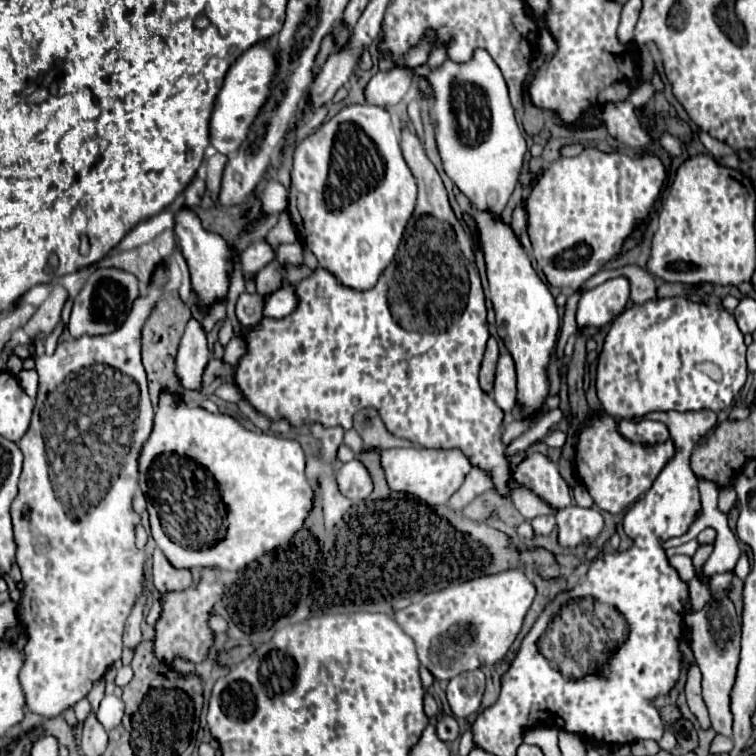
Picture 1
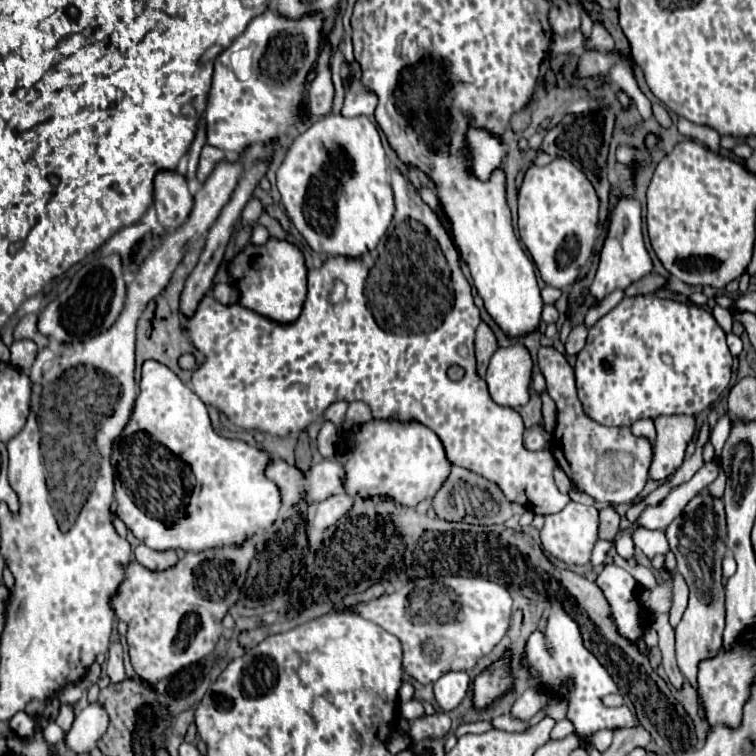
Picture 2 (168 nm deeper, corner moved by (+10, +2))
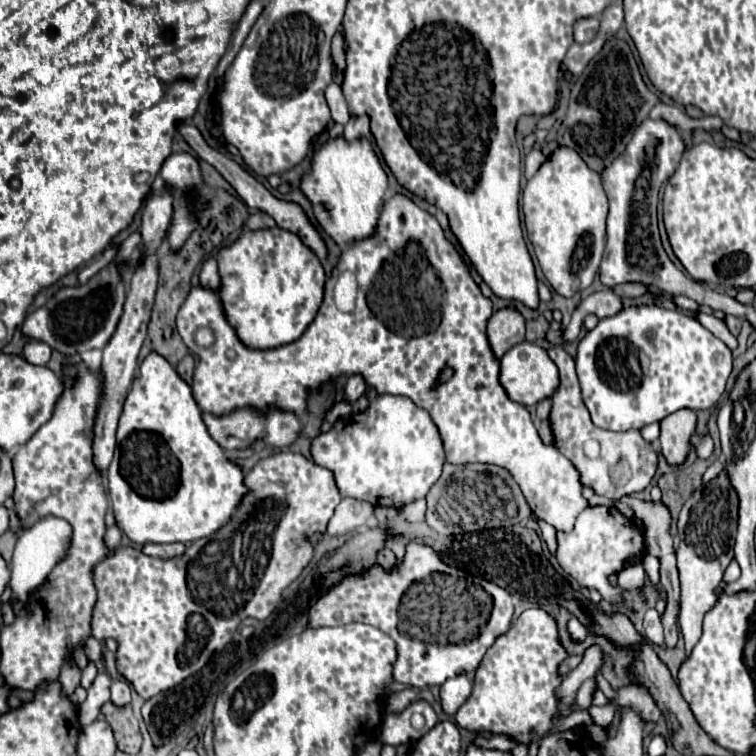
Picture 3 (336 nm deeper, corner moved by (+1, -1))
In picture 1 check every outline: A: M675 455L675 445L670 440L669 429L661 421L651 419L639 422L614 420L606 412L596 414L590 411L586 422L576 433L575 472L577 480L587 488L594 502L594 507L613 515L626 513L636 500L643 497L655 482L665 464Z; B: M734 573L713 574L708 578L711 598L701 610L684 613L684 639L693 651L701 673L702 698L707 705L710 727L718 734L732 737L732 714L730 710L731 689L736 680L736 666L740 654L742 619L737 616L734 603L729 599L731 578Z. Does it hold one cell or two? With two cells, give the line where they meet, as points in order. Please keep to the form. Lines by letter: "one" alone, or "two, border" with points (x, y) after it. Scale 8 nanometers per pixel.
A: two, border (618, 421), (617, 428), (620, 433), (633, 442), (651, 444), (669, 439)
B: one

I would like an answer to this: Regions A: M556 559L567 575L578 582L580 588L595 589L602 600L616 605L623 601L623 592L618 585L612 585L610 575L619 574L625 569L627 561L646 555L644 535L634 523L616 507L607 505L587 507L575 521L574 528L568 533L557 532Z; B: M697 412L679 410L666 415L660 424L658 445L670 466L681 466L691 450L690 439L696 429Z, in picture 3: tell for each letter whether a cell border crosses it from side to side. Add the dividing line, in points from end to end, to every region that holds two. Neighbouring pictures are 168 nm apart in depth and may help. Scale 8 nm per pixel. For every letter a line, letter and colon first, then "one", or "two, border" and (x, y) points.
A: one
B: one

